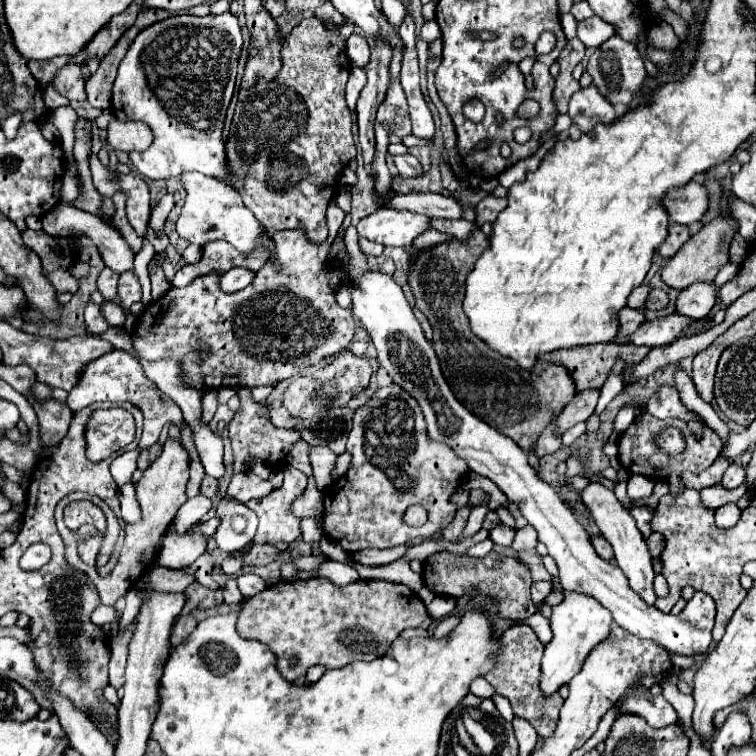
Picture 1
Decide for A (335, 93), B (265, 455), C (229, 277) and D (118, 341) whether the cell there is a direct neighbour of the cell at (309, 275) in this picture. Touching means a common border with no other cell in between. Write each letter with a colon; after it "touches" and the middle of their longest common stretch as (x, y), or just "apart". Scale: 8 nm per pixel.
A: touches (303, 230)
B: touches (244, 386)
C: touches (238, 289)
D: touches (132, 343)

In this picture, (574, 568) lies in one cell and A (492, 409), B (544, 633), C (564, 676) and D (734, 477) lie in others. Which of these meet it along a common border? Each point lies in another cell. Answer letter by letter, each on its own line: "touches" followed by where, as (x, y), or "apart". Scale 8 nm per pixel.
A: touches (450, 387)
B: apart
C: touches (595, 599)
D: apart

